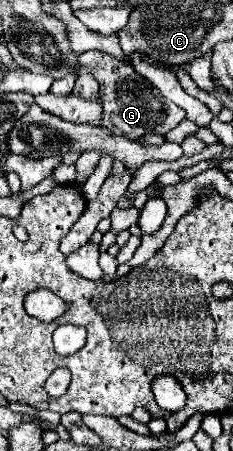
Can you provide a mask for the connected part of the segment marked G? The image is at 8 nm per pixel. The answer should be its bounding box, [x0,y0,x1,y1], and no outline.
[77,50,185,140]

